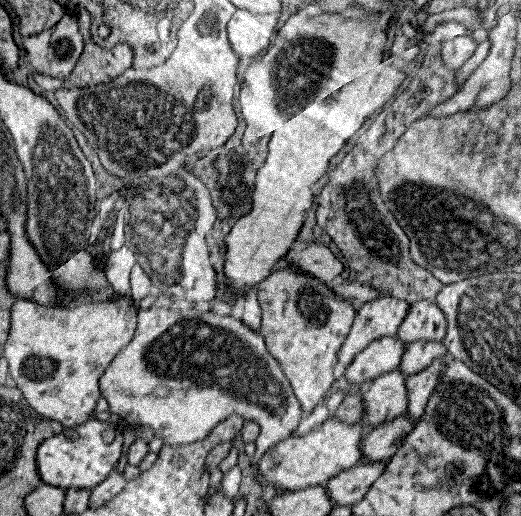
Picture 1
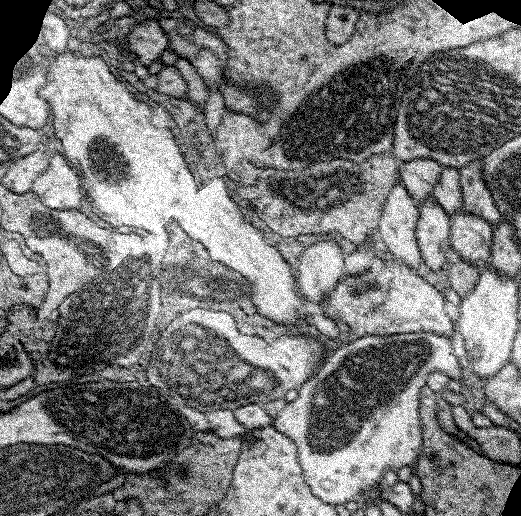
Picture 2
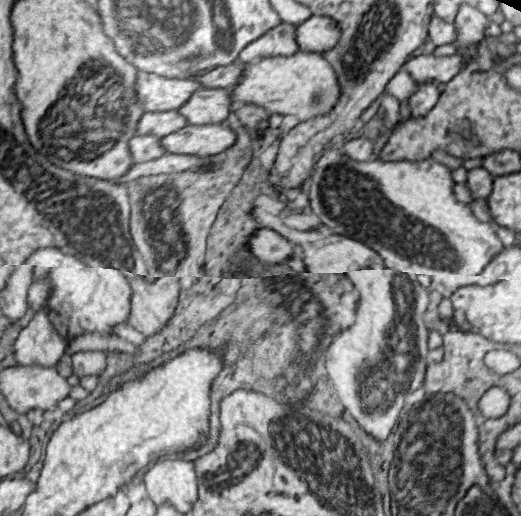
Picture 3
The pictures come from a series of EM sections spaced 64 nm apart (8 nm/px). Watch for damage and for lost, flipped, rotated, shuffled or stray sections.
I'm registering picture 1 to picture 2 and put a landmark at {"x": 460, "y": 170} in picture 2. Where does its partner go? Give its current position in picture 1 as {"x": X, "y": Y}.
{"x": 450, "y": 355}

